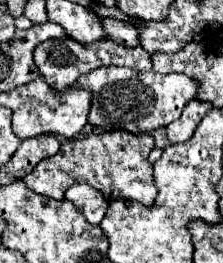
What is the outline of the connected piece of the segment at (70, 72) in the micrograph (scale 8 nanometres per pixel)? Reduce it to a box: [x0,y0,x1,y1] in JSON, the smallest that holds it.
[35,40,151,92]

